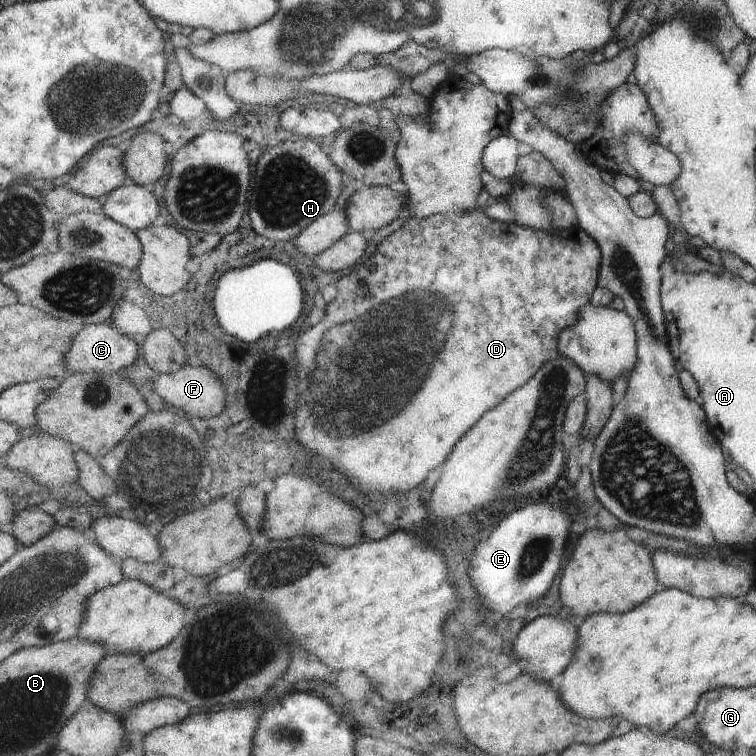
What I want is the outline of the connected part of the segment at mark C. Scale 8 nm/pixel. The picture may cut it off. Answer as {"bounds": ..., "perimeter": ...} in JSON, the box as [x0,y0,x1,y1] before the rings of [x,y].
{"bounds":[64,323,141,375],"perimeter":[[[97,323],[86,326],[75,336],[72,348],[68,350],[64,364],[69,374],[73,373],[107,373],[114,375],[122,372],[139,358],[141,348],[131,338],[111,328],[107,323]]]}

